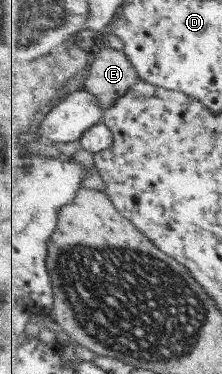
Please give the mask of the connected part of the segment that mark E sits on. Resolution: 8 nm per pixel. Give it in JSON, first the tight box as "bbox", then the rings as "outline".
{"bbox":[85,48,142,110],"outline":[[[105,48],[91,63],[93,68],[85,82],[85,91],[93,94],[104,110],[111,108],[129,89],[142,81],[124,50]]]}

